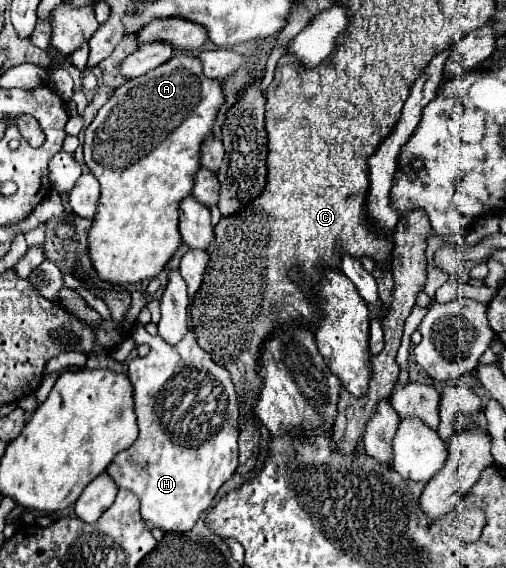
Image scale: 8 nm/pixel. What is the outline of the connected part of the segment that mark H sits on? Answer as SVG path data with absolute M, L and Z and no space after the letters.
M136 323L132 329L136 343L148 343L150 353L146 357L134 357L128 361L128 377L136 393L136 417L140 435L112 463L108 473L114 477L120 489L128 489L138 495L142 507L142 519L148 525L156 525L162 531L184 533L194 527L198 517L212 505L218 489L236 473L238 467L238 397L230 373L212 361L212 357L198 345L196 333L190 329L180 343L170 345L160 335L152 337L144 325Z

